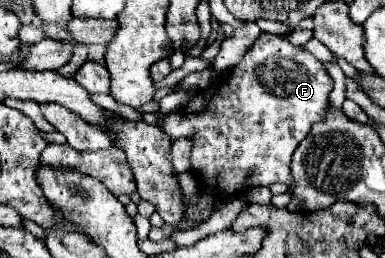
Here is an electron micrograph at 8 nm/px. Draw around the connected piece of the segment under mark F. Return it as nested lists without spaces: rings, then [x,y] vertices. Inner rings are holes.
[[[264,32],[244,54],[240,64],[232,68],[232,72],[220,74],[218,84],[192,94],[188,104],[164,114],[158,122],[158,128],[162,128],[172,142],[176,142],[180,136],[192,142],[190,170],[194,170],[205,193],[228,198],[239,189],[246,189],[246,185],[247,188],[269,187],[273,183],[282,182],[290,186],[292,154],[296,146],[306,138],[312,124],[322,120],[330,92],[332,78],[322,62],[318,62],[302,46],[294,46],[288,38]]]

